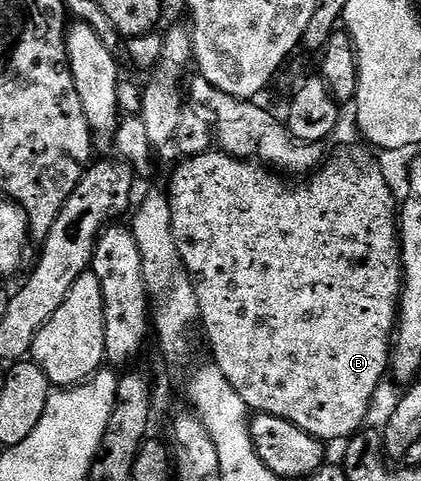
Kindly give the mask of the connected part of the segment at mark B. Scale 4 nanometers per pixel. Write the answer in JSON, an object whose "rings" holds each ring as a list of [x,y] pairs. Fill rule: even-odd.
{"rings":[[[368,148],[365,149],[345,149],[338,157],[330,156],[308,178],[309,185],[289,185],[284,189],[277,178],[280,176],[270,171],[264,164],[231,157],[220,151],[184,158],[180,162],[182,165],[174,171],[169,185],[167,184],[175,243],[182,261],[185,262],[185,270],[189,272],[189,278],[195,287],[201,312],[199,325],[200,328],[205,328],[205,337],[209,340],[210,351],[213,352],[212,364],[217,365],[219,371],[223,371],[223,375],[227,375],[227,383],[235,387],[235,391],[243,399],[243,403],[249,405],[250,410],[287,419],[323,443],[341,440],[344,442],[354,433],[360,433],[366,424],[365,416],[373,405],[373,396],[376,395],[381,380],[389,373],[391,342],[395,337],[399,312],[403,280],[399,213],[395,208],[395,201],[393,205],[393,193],[389,190],[380,167],[373,162],[374,154]]]}

